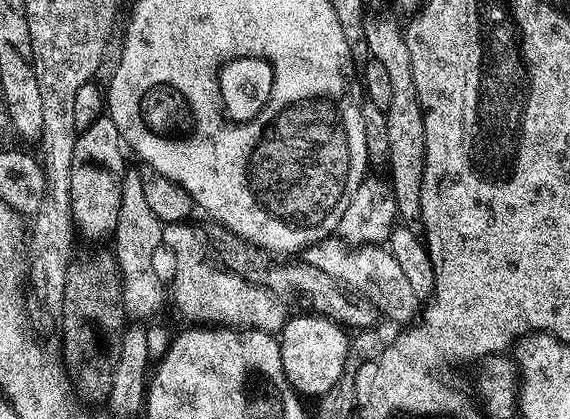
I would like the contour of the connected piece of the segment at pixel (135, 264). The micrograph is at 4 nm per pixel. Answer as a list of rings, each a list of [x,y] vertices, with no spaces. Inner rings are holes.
[[[128,171],[126,178],[123,179],[123,189],[121,190],[121,210],[117,214],[117,226],[113,233],[115,248],[113,255],[119,267],[119,277],[123,279],[123,311],[128,317],[134,318],[139,322],[147,322],[150,316],[155,316],[163,308],[163,296],[165,300],[165,284],[159,281],[159,272],[155,269],[155,251],[160,251],[163,243],[163,224],[149,210],[149,201],[145,198],[145,189],[141,187],[141,178],[138,171]]]

